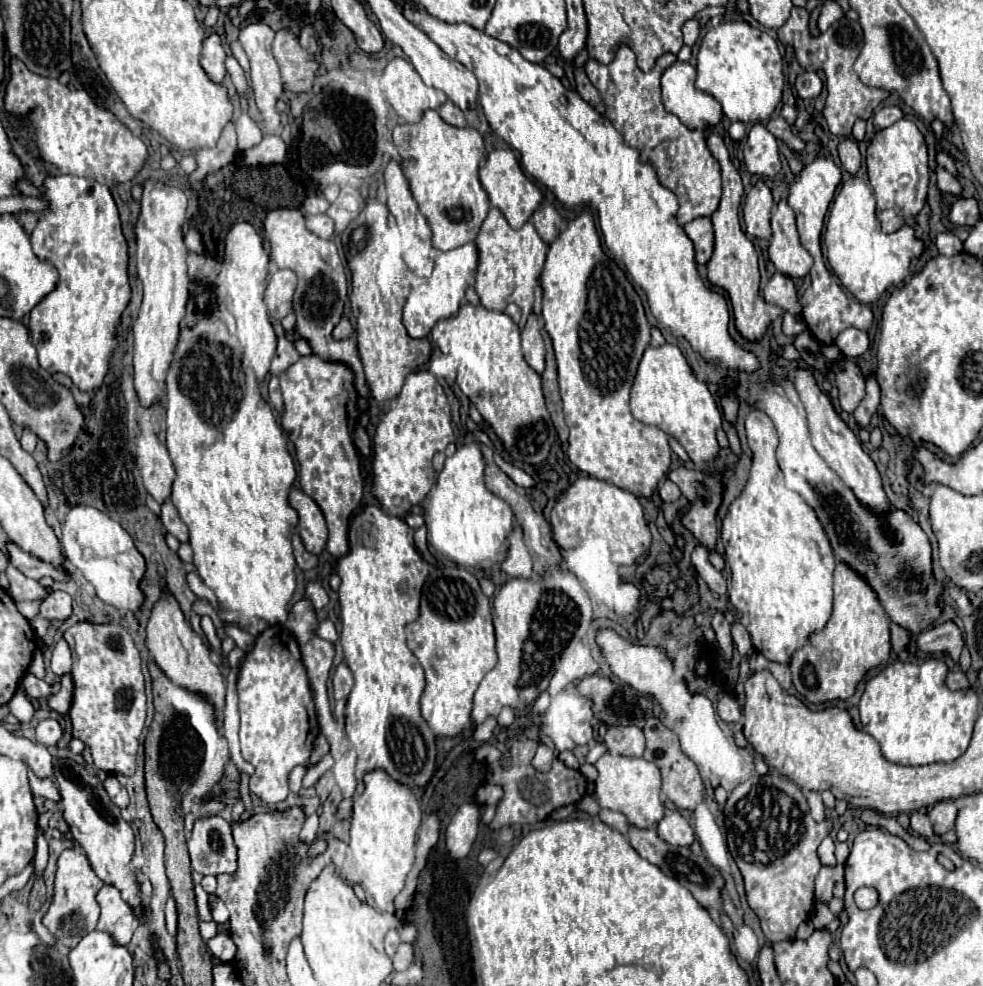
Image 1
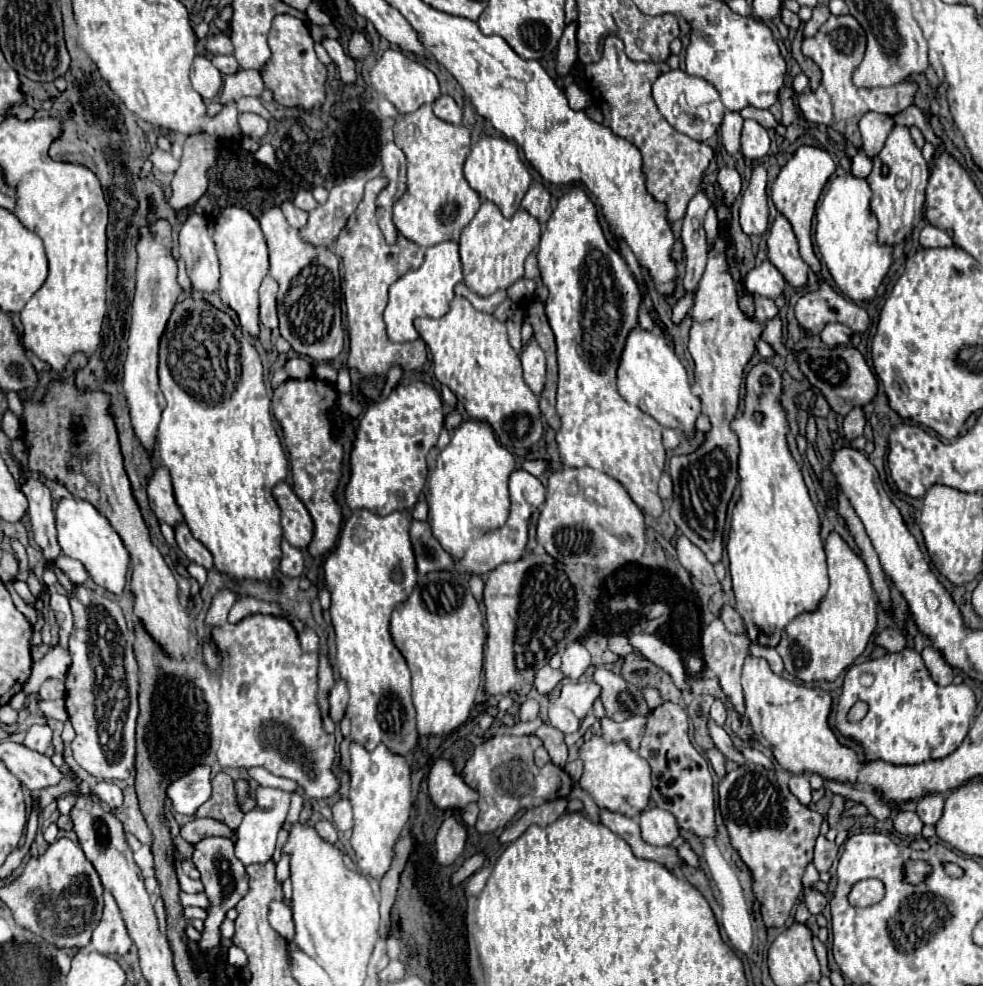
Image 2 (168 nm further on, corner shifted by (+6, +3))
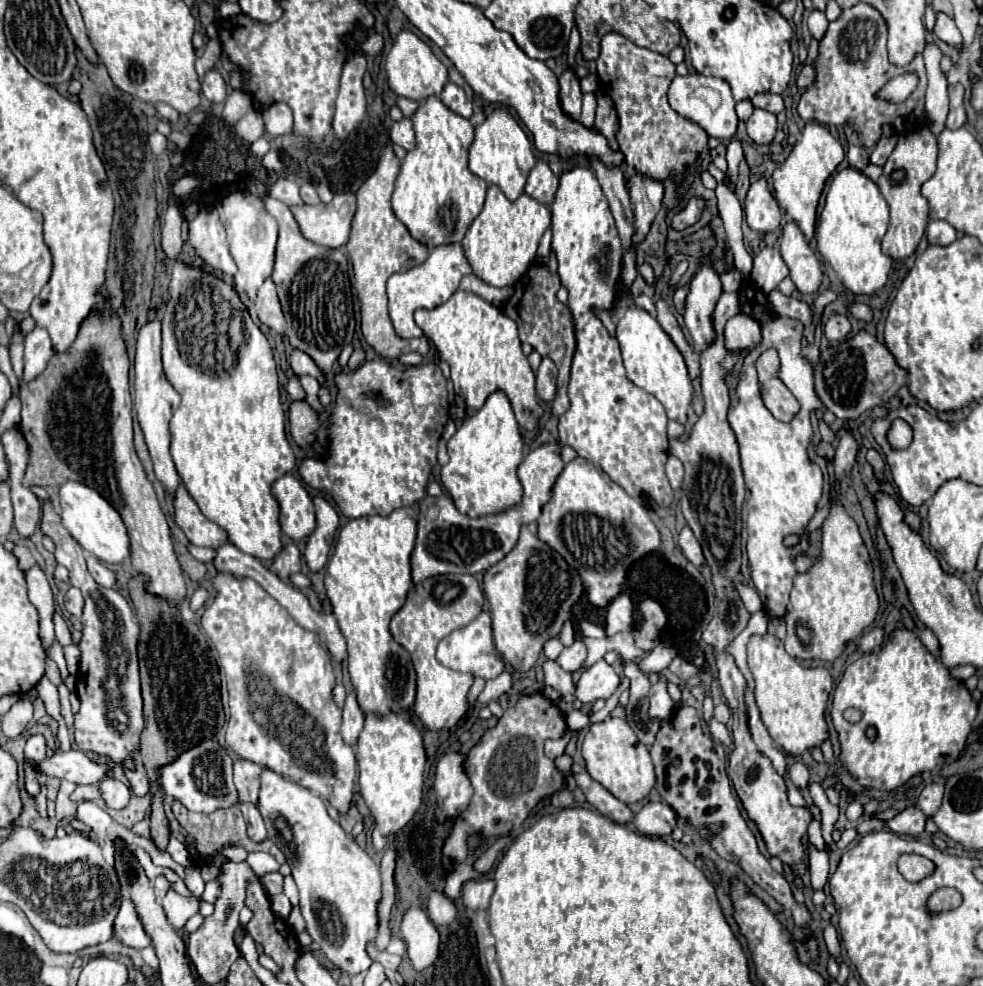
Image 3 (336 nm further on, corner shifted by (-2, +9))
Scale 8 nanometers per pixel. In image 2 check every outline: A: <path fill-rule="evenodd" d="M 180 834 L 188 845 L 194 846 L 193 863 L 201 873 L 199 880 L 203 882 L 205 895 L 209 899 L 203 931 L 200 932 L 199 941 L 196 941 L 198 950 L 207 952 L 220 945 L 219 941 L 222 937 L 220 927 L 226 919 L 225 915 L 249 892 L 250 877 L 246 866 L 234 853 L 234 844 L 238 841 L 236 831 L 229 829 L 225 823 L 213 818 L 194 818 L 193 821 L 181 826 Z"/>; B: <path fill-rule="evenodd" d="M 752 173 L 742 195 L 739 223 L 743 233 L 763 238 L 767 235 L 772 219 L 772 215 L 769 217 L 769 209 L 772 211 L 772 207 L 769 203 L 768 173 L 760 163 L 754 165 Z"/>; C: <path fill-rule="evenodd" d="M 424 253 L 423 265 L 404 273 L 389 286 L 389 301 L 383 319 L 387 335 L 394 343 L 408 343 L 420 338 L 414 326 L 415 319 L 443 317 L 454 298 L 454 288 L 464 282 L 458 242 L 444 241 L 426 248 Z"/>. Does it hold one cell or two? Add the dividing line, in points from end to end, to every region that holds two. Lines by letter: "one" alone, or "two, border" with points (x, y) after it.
A: two, border (234, 843), (223, 836), (206, 835), (194, 846)
B: one
C: one

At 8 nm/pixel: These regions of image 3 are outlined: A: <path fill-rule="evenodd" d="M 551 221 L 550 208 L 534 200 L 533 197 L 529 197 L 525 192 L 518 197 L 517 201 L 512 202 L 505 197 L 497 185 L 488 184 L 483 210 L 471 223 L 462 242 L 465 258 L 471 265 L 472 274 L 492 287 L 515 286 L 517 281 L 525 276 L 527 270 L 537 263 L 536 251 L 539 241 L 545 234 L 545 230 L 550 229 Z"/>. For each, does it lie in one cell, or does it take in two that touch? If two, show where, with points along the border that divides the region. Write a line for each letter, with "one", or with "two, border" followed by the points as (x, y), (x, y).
A: one

